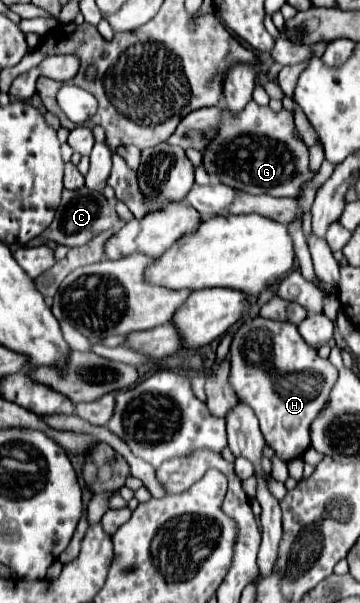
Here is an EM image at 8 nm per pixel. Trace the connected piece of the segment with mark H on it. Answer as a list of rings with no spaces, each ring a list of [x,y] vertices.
[[[256,316],[244,322],[232,338],[228,382],[238,400],[252,408],[260,420],[266,444],[282,460],[298,458],[308,450],[310,422],[324,408],[336,378],[338,372],[334,366],[322,360],[314,348],[306,346],[298,328],[290,322],[274,322]]]

